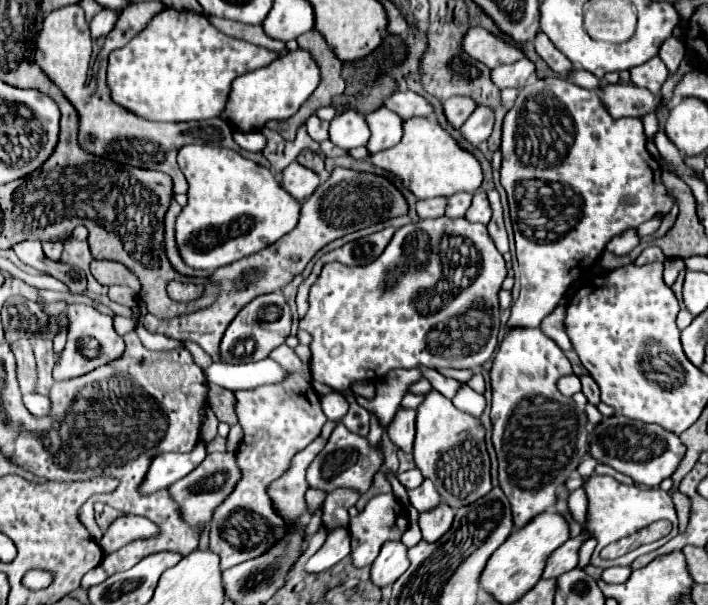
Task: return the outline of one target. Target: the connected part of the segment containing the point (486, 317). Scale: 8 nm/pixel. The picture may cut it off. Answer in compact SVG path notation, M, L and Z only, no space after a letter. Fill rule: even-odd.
M430 218L430 220L420 220L418 224L408 224L396 230L394 238L390 240L390 246L382 252L380 258L370 262L370 266L344 266L338 262L330 262L322 268L320 278L314 282L310 290L310 310L308 314L300 320L300 328L312 334L312 380L322 382L330 386L332 390L348 390L354 382L360 380L378 380L386 376L390 370L396 368L416 368L416 366L426 366L426 368L480 368L486 360L492 358L494 348L498 344L498 332L500 332L500 304L498 304L498 292L502 288L502 282L506 278L506 262L502 254L496 250L488 230L484 224L472 224L466 218Z

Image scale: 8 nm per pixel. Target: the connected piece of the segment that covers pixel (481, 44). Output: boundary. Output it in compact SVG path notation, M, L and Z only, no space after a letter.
M480 26L470 28L462 48L468 56L484 62L490 68L496 68L500 64L514 64L516 60L524 58L524 52L520 46L514 46L504 34L492 34Z

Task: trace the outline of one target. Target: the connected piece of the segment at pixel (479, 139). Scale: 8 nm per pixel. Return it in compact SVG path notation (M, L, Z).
M478 106L472 112L472 116L462 124L462 134L470 144L478 146L490 138L492 128L494 128L494 110L490 106Z

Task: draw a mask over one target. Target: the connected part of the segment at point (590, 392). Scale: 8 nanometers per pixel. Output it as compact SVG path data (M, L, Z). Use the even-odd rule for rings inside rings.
M580 376L582 380L582 392L584 396L588 398L588 402L592 406L598 406L600 404L600 390L598 390L598 384L592 380L592 376Z

